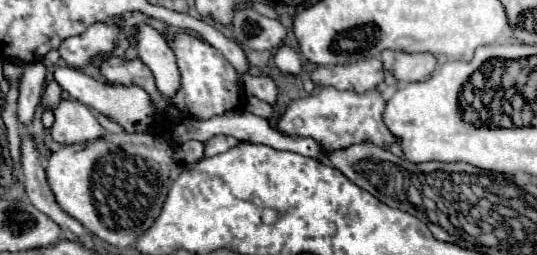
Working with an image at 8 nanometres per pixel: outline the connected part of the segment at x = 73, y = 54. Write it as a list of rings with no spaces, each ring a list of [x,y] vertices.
[[[96,22],[84,34],[66,38],[58,52],[68,66],[84,68],[92,62],[92,58],[106,58],[112,54],[120,32],[122,30],[116,22]]]

